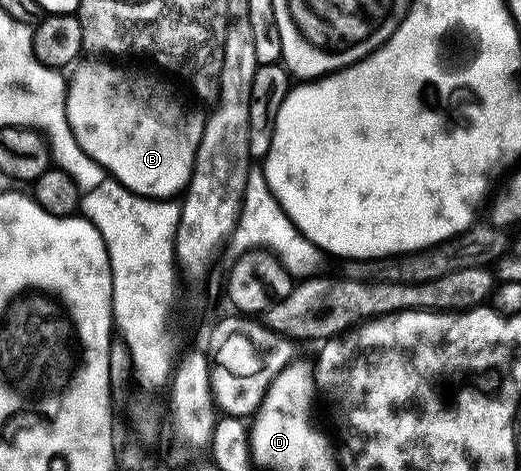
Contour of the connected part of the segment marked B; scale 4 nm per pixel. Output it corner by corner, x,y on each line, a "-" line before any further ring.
106,59
90,60
94,61
83,60
73,70
75,73
69,74
66,87
66,114
72,127
72,135
76,135
76,143
80,143
86,154
101,169
105,169
113,180
137,197
177,198
185,190
193,173
197,148
200,147
200,139
204,135
203,114
185,109
164,82
157,81
146,73
121,69
118,66
121,64
111,63

